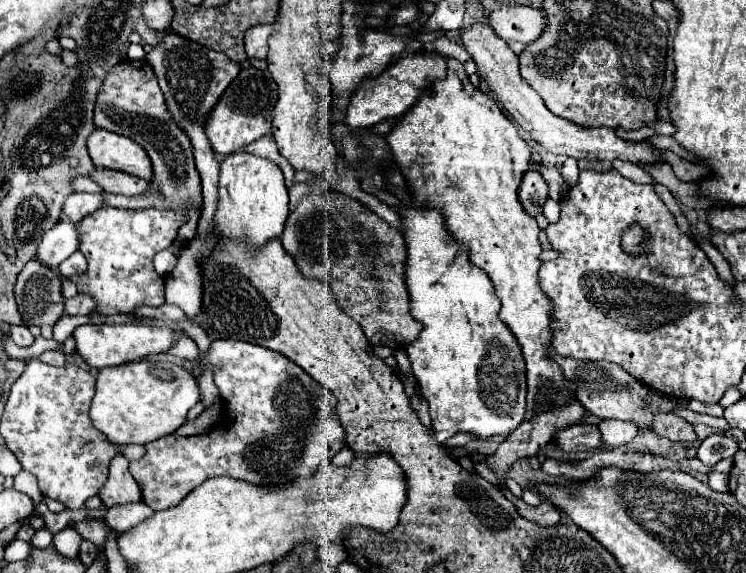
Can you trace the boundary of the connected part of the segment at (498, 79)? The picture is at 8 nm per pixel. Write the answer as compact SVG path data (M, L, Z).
M482 23L470 25L462 33L462 41L464 41L466 51L470 53L470 57L474 59L474 63L478 67L478 75L488 83L490 91L502 103L506 113L546 151L550 151L554 155L566 155L572 159L598 159L598 161L622 159L622 161L630 161L636 165L666 163L662 153L650 141L626 141L626 139L620 139L616 135L616 131L610 127L580 127L572 121L566 121L566 119L550 113L546 109L542 97L536 91L532 91L520 77L516 53L508 47L506 41L502 41L490 29L490 25L482 25Z

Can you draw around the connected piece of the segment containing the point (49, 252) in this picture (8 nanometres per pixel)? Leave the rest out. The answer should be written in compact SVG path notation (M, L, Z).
M60 221L48 233L44 233L38 249L36 259L50 269L58 269L58 265L68 259L74 251L78 251L78 233L76 223Z

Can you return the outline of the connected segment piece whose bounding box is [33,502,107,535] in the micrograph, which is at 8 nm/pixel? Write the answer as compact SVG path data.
M41 502L34 508L33 514L41 517L46 526L51 529L53 535L55 535L72 521L80 522L86 518L104 520L106 511L106 509L66 509L60 513L53 513Z

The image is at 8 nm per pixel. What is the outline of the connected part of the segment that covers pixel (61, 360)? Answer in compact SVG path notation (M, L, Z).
M46 351L38 357L38 361L44 361L46 365L54 365L54 367L64 367L66 365L66 357L62 351Z

